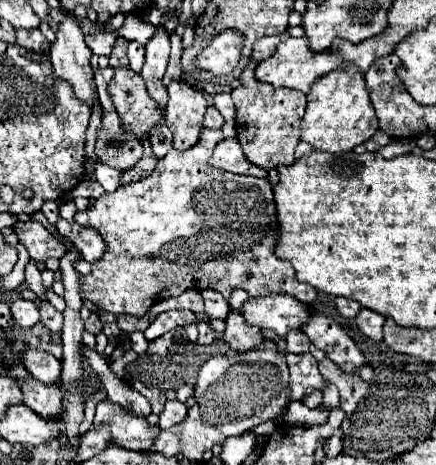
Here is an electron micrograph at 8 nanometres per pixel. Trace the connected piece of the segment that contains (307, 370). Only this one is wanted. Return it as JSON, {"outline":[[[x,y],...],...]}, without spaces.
{"outline":[[[288,353],[286,357],[288,369],[290,369],[290,387],[292,387],[292,401],[302,401],[306,397],[306,391],[324,391],[326,381],[318,371],[318,361],[312,353],[294,355]]]}

